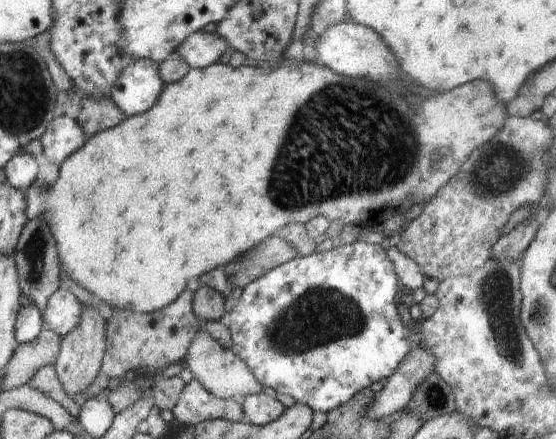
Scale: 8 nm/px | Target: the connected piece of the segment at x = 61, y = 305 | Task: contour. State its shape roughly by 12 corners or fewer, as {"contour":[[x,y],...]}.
{"contour":[[65,285],[47,301],[42,325],[61,336],[81,321],[83,306]]}

